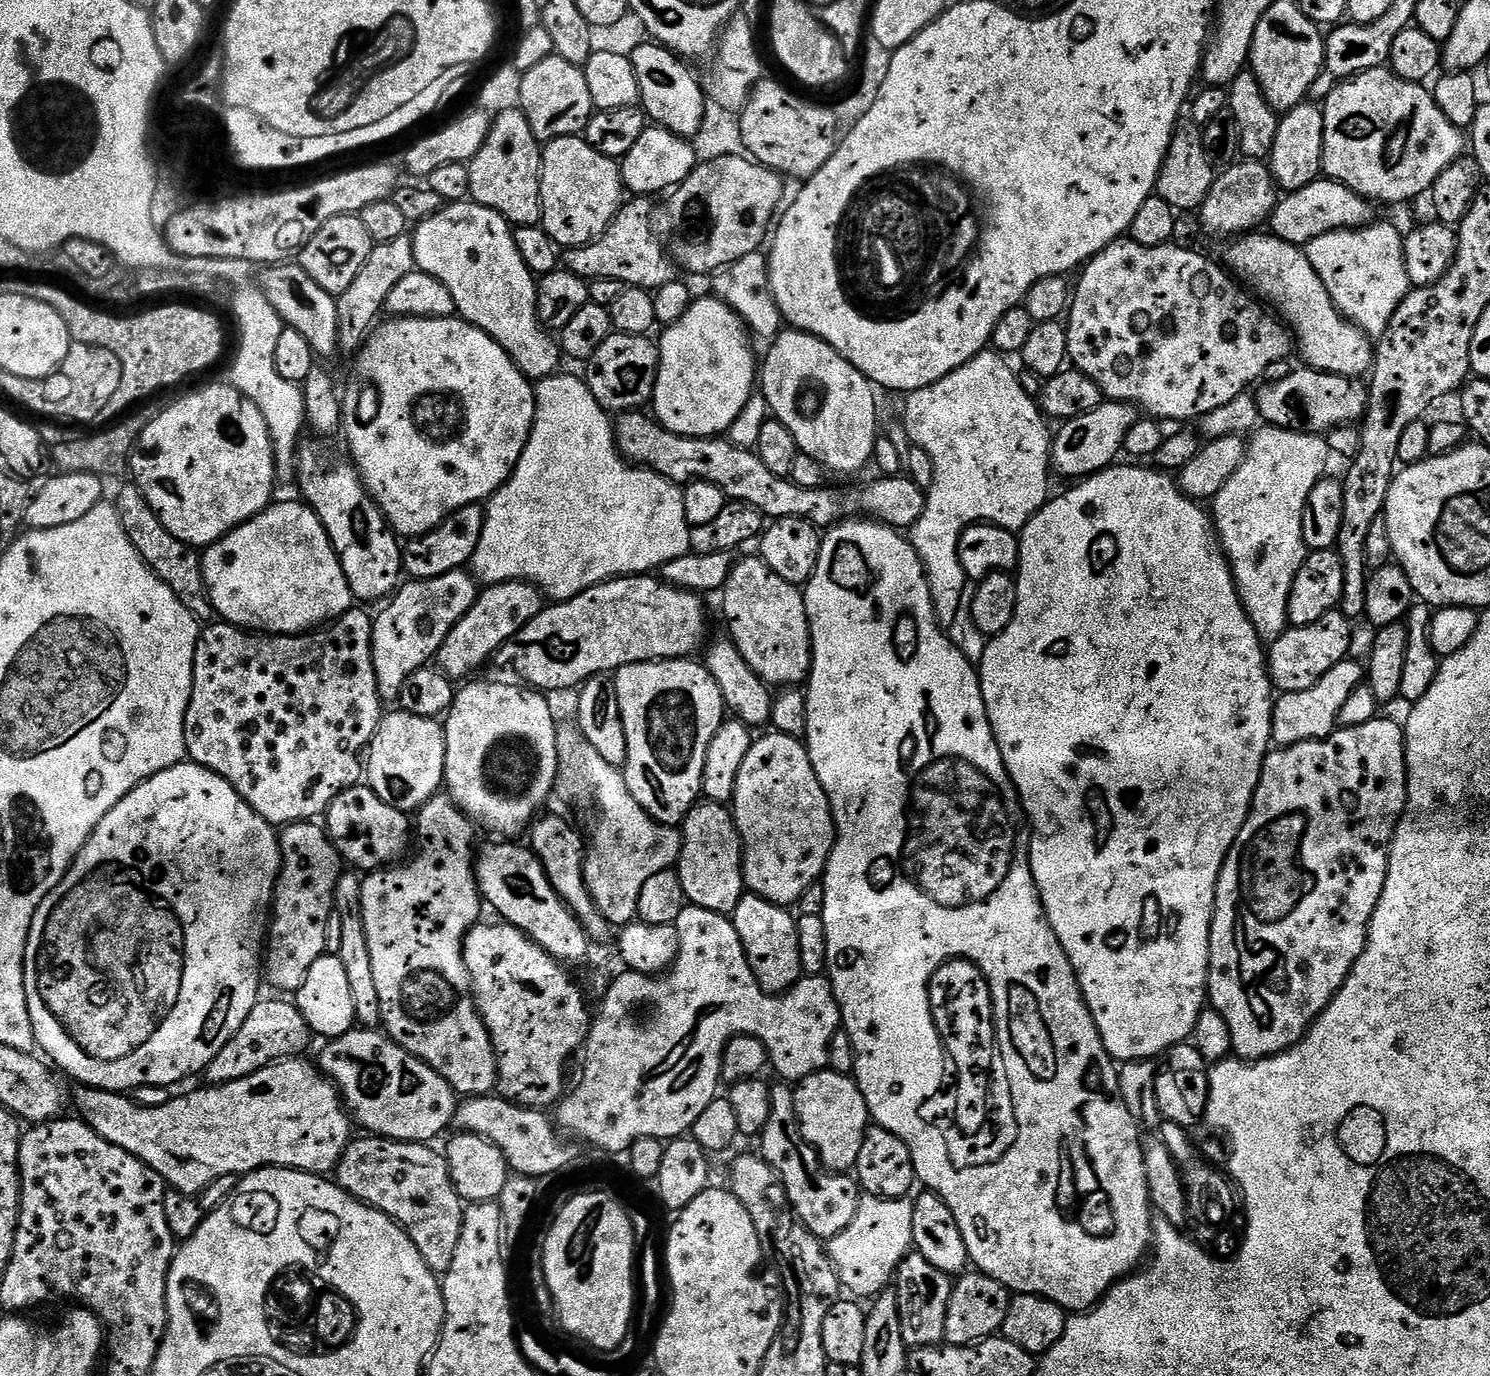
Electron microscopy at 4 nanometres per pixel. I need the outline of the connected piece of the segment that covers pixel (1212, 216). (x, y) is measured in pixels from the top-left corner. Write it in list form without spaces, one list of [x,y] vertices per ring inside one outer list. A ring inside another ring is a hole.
[[[1241,158],[1213,179],[1210,194],[1206,194],[1198,215],[1210,231],[1221,232],[1227,238],[1232,238],[1237,234],[1248,234],[1259,229],[1256,227],[1271,217],[1277,199],[1278,185],[1272,176],[1271,167],[1264,160]]]

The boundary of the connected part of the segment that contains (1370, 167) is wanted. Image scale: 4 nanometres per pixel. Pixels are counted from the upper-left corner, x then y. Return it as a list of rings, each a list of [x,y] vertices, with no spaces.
[[[1387,67],[1371,68],[1342,80],[1322,101],[1324,114],[1324,163],[1322,172],[1354,190],[1365,200],[1384,204],[1404,204],[1427,193],[1432,184],[1455,160],[1466,152],[1466,136],[1442,114],[1435,95],[1424,84],[1412,84]]]

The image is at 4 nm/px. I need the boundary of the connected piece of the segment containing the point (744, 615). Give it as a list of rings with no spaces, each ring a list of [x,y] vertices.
[[[759,555],[737,559],[722,589],[727,635],[746,658],[746,666],[773,689],[800,686],[812,670],[812,635],[804,605],[803,591],[786,582],[766,566]]]

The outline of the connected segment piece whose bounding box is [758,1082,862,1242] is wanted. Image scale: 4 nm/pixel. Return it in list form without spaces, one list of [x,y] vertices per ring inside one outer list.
[[[776,1082],[771,1085],[770,1118],[764,1131],[758,1137],[759,1155],[776,1171],[782,1192],[788,1195],[792,1208],[796,1211],[795,1219],[814,1233],[821,1242],[833,1240],[858,1214],[862,1189],[852,1174],[831,1172],[824,1167],[820,1155],[806,1142],[798,1114],[794,1106],[795,1091],[787,1083]]]

